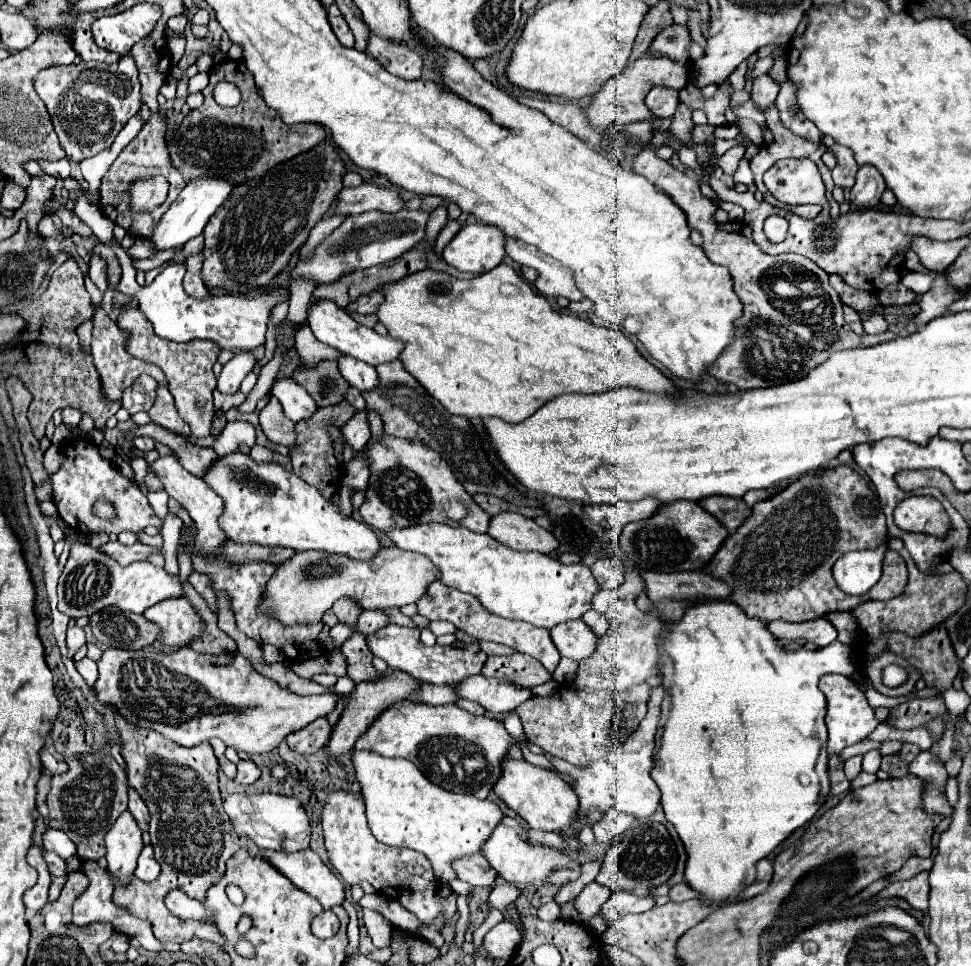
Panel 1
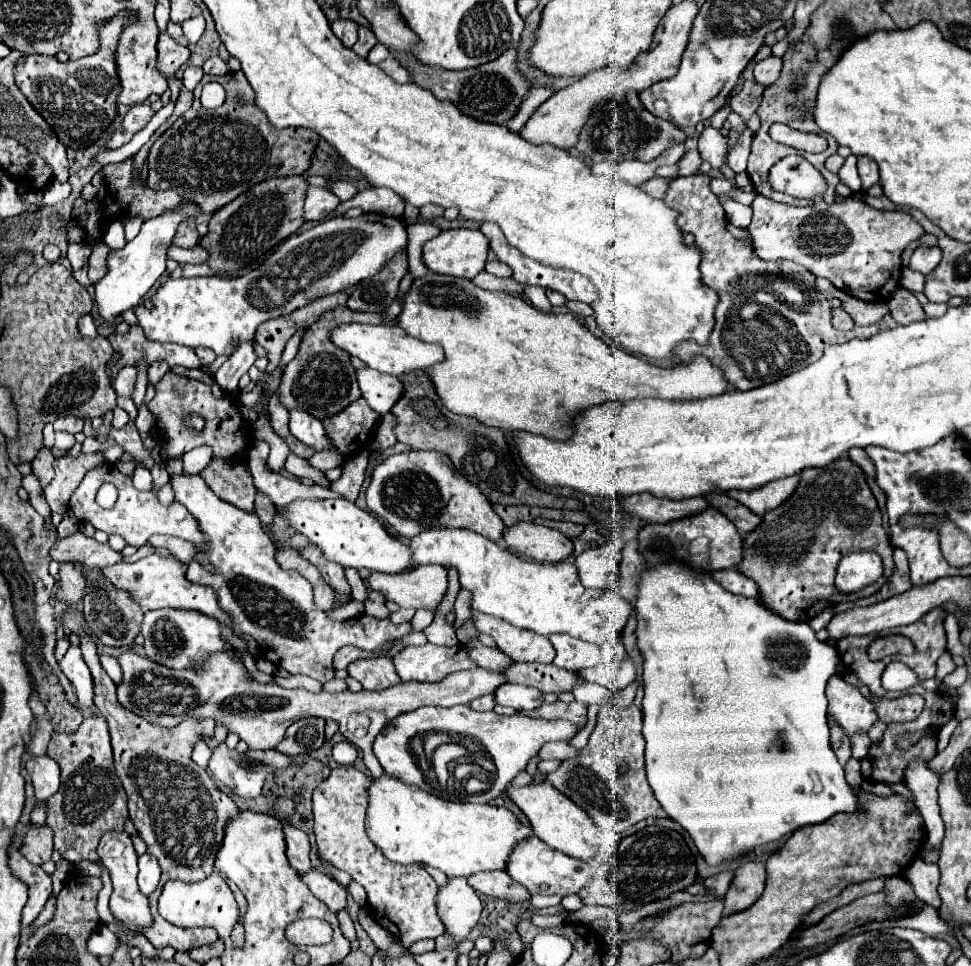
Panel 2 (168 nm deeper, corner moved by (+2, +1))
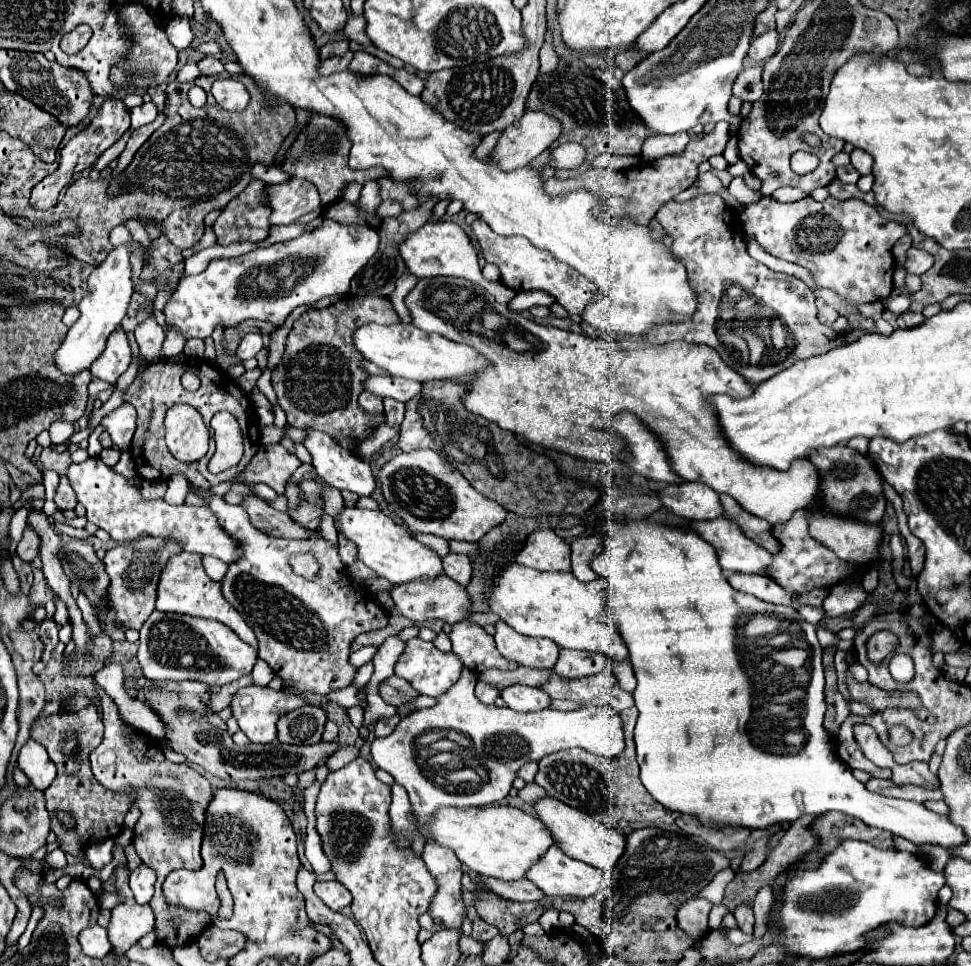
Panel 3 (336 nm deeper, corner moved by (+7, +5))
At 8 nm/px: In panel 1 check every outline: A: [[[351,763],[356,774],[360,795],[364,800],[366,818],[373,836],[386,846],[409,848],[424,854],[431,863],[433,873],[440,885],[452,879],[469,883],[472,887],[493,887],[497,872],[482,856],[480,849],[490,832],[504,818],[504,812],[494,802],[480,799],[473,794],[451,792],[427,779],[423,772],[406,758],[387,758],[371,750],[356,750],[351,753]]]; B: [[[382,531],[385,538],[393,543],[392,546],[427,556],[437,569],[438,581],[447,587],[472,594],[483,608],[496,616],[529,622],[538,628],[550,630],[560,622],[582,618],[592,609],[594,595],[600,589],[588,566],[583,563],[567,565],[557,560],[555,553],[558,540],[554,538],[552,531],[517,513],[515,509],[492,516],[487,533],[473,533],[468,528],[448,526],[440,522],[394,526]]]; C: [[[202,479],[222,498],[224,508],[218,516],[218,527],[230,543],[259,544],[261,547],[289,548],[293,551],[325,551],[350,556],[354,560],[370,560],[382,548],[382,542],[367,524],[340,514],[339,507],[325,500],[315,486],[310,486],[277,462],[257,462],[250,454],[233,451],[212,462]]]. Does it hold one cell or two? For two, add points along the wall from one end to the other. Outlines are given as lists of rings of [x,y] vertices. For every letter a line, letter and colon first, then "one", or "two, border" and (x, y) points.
A: two, border (479, 853), (474, 852), (461, 855), (450, 863), (456, 878)
B: two, border (485, 533), (513, 549), (541, 551), (554, 556)
C: one

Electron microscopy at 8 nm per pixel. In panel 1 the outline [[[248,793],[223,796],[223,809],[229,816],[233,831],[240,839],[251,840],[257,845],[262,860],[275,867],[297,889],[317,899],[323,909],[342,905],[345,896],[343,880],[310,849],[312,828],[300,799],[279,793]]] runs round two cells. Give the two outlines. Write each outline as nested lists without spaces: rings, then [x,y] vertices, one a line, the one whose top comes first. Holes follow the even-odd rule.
[[[248,791],[223,796],[223,809],[229,816],[233,831],[240,839],[251,840],[259,849],[270,849],[287,853],[310,847],[311,824],[304,805],[298,797],[279,793],[254,793]]]
[[[308,848],[299,850],[298,852],[283,852],[270,849],[260,849],[258,853],[262,860],[265,860],[270,867],[275,867],[281,875],[290,880],[297,889],[310,894],[322,904],[323,909],[330,910],[333,907],[342,905],[344,901],[344,884],[333,869],[322,862],[322,857],[316,852]]]

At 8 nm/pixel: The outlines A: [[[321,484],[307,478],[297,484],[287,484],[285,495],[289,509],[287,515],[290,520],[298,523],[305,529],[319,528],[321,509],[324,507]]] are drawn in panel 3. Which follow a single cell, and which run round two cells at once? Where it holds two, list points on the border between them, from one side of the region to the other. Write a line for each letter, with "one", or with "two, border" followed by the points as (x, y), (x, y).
A: two, border (297, 483), (301, 497), (296, 506), (289, 508)

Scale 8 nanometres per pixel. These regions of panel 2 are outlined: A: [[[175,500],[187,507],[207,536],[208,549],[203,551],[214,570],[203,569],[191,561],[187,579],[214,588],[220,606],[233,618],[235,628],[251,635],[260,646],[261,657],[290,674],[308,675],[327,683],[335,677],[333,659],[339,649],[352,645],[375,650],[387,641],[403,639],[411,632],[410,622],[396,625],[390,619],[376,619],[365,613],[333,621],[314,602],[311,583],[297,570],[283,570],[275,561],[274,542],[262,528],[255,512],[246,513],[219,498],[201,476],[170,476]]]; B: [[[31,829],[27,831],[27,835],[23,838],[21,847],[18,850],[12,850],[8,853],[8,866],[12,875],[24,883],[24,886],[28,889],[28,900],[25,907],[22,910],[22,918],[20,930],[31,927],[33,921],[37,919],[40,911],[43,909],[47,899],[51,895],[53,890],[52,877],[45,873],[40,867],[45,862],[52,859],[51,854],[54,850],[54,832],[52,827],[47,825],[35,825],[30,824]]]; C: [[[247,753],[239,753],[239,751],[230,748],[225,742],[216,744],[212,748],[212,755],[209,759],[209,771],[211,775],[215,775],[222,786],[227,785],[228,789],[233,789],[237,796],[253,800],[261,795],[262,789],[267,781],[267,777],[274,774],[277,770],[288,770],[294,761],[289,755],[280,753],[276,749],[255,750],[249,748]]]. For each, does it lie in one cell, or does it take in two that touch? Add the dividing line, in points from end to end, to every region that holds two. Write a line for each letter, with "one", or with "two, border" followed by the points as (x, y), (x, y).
A: one
B: two, border (18, 849), (29, 861), (40, 865)
C: one

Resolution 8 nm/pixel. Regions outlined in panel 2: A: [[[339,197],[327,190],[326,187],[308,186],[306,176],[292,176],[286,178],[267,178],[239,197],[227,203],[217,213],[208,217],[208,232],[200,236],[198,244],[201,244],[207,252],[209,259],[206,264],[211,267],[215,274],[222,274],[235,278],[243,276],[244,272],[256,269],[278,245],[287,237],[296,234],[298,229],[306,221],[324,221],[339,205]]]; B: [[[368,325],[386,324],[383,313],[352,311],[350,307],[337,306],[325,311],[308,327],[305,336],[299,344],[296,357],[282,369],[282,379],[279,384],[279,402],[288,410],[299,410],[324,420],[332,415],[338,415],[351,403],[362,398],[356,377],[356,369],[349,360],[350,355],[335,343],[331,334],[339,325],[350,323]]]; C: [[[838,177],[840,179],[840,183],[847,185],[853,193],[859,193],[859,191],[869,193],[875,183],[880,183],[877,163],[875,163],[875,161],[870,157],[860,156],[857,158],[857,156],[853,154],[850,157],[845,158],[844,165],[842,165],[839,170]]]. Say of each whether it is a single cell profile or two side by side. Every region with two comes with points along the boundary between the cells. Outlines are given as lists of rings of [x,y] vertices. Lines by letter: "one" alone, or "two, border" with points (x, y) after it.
A: two, border (307, 185), (301, 209), (301, 216), (304, 221)
B: one
C: two, border (857, 158), (855, 164), (862, 190)

